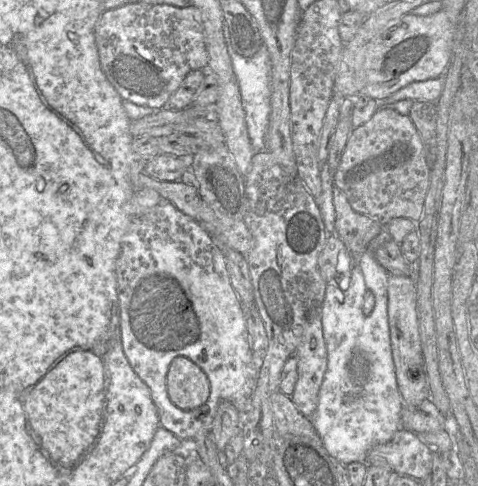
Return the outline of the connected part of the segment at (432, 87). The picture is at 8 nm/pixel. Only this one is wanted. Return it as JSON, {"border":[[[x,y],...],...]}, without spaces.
{"border":[[[447,70],[437,78],[412,82],[396,91],[391,96],[377,101],[379,101],[380,107],[386,107],[392,103],[404,99],[410,99],[413,101],[436,102],[440,98],[444,89],[446,73]]]}

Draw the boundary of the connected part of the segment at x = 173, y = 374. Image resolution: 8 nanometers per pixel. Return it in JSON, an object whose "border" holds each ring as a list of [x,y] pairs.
{"border":[[[189,358],[172,360],[167,374],[171,402],[180,409],[192,410],[203,405],[210,395],[210,382],[204,371]]]}

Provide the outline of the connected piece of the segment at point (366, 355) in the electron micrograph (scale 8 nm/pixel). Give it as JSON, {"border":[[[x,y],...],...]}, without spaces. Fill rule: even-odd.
{"border":[[[387,231],[380,232],[370,242],[368,250],[358,257],[358,266],[352,270],[348,282],[342,284],[344,276],[339,275],[327,284],[324,300],[320,306],[328,362],[319,392],[318,405],[311,421],[331,458],[344,465],[352,462],[366,464],[367,455],[373,447],[389,442],[396,432],[403,428],[401,416],[405,404],[396,381],[388,322],[389,273],[378,263],[374,255],[377,248],[390,240],[392,239]],[[367,290],[375,297],[375,306],[369,316],[365,316],[362,312]]]}

